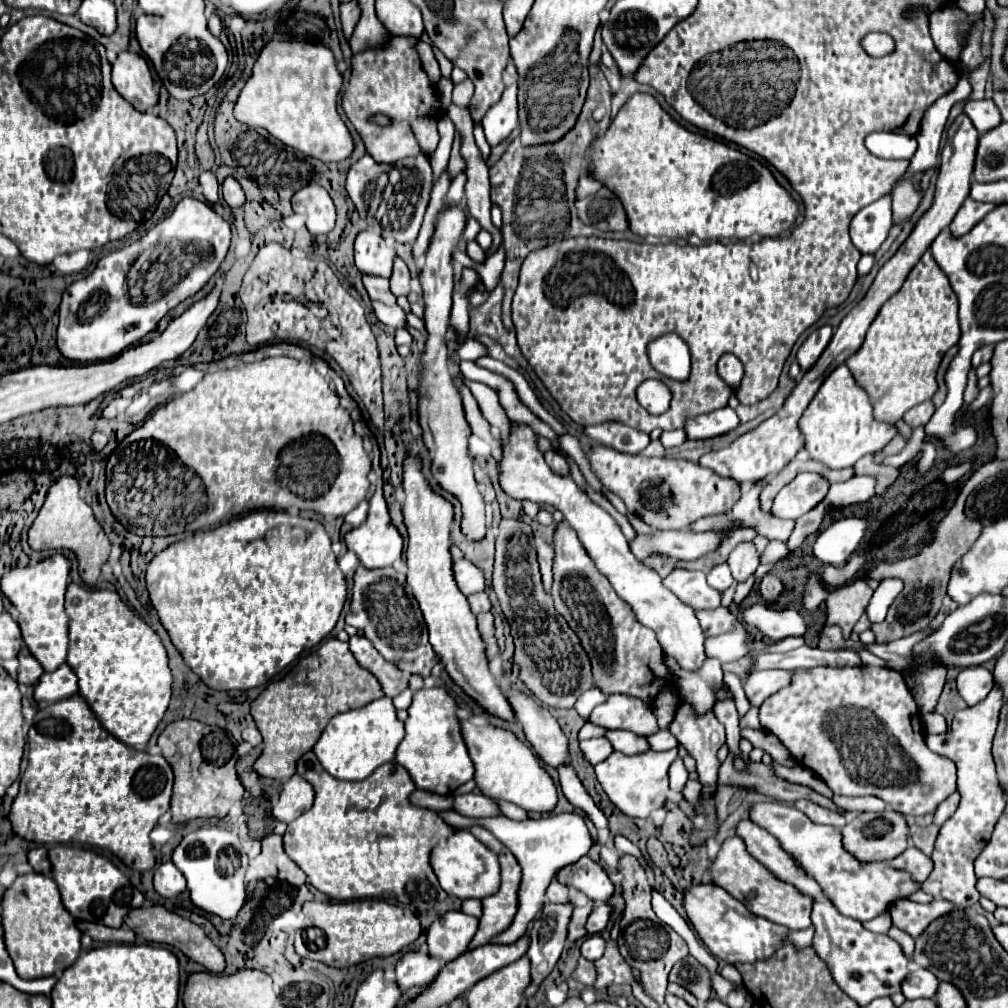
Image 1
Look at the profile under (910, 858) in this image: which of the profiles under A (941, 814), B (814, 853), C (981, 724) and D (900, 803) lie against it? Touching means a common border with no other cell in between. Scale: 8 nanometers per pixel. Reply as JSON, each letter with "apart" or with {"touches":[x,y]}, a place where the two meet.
{"A":"apart","B":{"touches":[904,872]},"C":{"touches":[930,871]},"D":"apart"}

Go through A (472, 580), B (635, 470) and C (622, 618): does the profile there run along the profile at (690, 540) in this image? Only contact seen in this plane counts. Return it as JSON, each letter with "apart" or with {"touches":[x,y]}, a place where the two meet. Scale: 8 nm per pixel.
{"A":"apart","B":{"touches":[671,529]},"C":"apart"}

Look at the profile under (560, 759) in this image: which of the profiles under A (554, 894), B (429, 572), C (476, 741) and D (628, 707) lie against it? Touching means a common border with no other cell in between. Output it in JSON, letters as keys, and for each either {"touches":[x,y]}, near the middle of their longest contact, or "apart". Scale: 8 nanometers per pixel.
{"A":"apart","B":{"touches":[509,701]},"C":{"touches":[535,753]},"D":"apart"}

